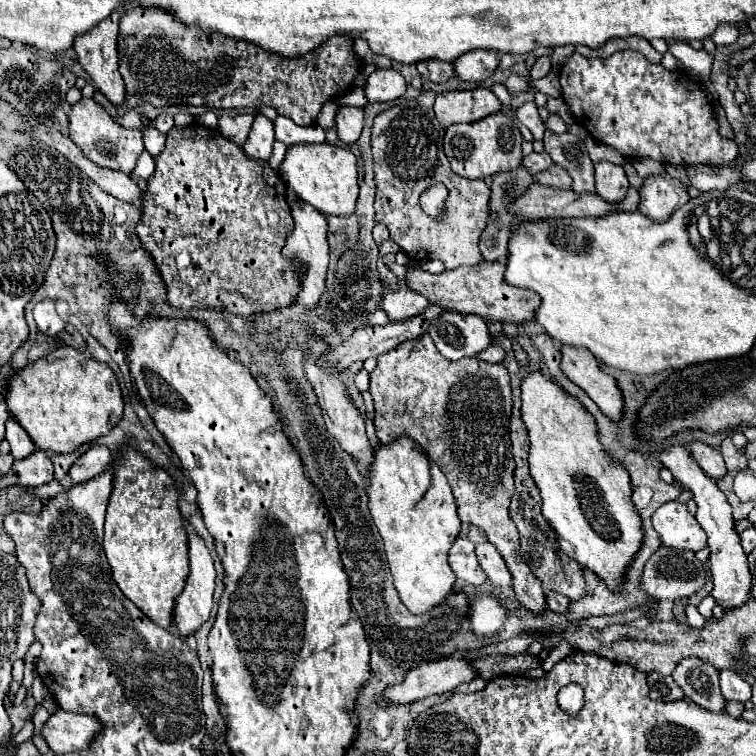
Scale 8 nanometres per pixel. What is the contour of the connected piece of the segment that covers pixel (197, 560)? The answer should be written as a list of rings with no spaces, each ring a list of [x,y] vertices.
[[[188,530],[188,548],[190,548],[190,576],[186,580],[184,592],[178,596],[178,600],[174,604],[174,612],[172,612],[172,622],[178,628],[178,634],[182,640],[186,640],[190,634],[194,634],[210,618],[212,604],[214,604],[214,600],[212,600],[214,578],[216,578],[212,556],[206,550],[202,538],[198,534],[194,534],[194,530]]]

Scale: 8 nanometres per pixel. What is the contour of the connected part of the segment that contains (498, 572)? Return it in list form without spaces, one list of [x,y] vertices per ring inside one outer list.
[[[490,542],[478,544],[476,546],[476,556],[478,556],[478,562],[480,562],[482,570],[486,572],[488,580],[494,586],[510,586],[512,576],[510,576],[506,564],[504,564],[500,552],[496,550],[496,546],[492,546]]]

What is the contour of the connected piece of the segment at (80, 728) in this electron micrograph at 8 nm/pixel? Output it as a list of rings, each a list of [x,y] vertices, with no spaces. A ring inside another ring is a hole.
[[[58,710],[48,718],[42,734],[56,754],[86,752],[102,732],[102,722],[90,714],[70,714]]]

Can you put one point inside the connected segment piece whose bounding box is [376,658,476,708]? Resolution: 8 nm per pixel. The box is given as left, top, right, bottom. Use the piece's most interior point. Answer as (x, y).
(443, 676)

